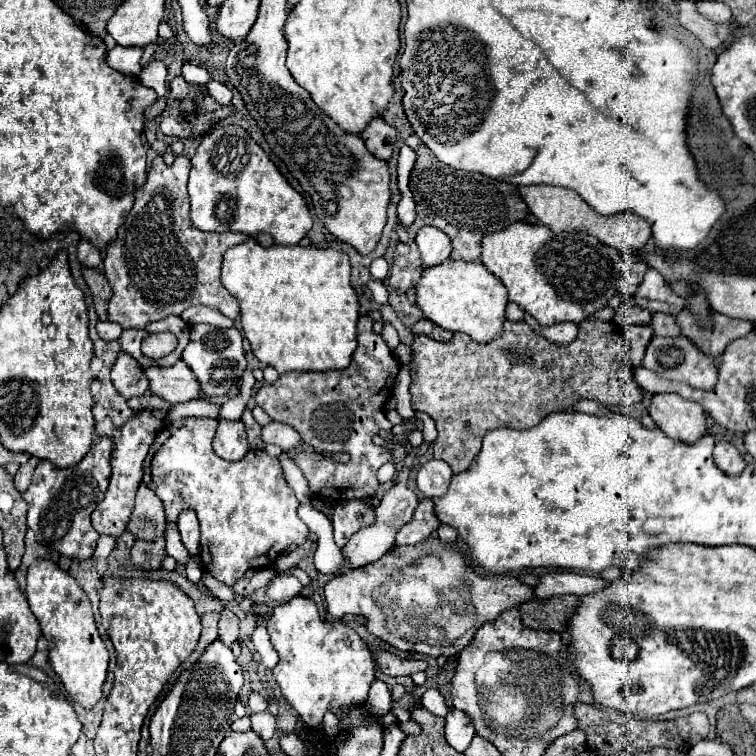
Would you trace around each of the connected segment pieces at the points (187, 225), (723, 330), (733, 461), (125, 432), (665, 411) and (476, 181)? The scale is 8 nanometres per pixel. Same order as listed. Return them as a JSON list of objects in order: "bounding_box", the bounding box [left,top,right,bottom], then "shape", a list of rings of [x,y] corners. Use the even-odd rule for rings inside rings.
[{"bounding_box":[104,156,272,328],"shape":[[[162,156],[152,160],[144,186],[134,192],[134,206],[126,222],[118,228],[116,240],[106,248],[104,274],[112,286],[108,318],[122,328],[144,328],[144,324],[164,316],[180,316],[190,306],[210,306],[228,318],[238,316],[238,300],[220,282],[222,258],[228,248],[256,238],[262,246],[272,246],[270,234],[260,232],[248,236],[242,232],[202,232],[192,226],[190,200],[186,180],[190,160],[176,156],[172,166],[166,166]]]},{"bounding_box":[676,306,754,358],"shape":[[[684,306],[684,310],[676,316],[678,326],[682,328],[682,334],[688,336],[702,352],[720,358],[724,348],[736,340],[738,336],[746,336],[746,332],[754,330],[754,324],[748,320],[736,320],[736,318],[728,318],[724,314],[712,314],[714,320],[714,328],[706,330],[702,328],[702,324],[696,324],[694,314]]]},{"bounding_box":[714,440,746,476],"shape":[[[718,440],[716,442],[714,462],[716,462],[718,468],[722,468],[730,476],[738,476],[746,466],[744,456],[736,450],[736,446],[732,442],[726,442],[726,440]]]},{"bounding_box":[92,408,162,536],"shape":[[[144,408],[138,414],[134,414],[124,426],[122,426],[122,434],[118,436],[118,440],[114,442],[114,450],[112,450],[112,478],[110,478],[110,486],[106,490],[106,496],[102,500],[102,504],[96,508],[96,512],[92,512],[92,524],[96,528],[98,534],[108,534],[108,536],[120,536],[126,530],[126,524],[130,520],[130,514],[134,510],[134,498],[136,498],[136,490],[142,482],[142,464],[144,458],[156,438],[156,434],[162,430],[162,420],[152,416],[152,410]]]},{"bounding_box":[648,392,706,442],"shape":[[[674,392],[654,394],[648,414],[666,436],[682,442],[694,442],[706,434],[706,414],[700,406]]]},{"bounding_box":[396,144,528,260],"shape":[[[424,144],[416,148],[416,164],[410,174],[410,190],[416,202],[416,220],[412,226],[402,226],[398,222],[396,232],[400,236],[400,242],[410,242],[416,230],[422,226],[436,226],[452,238],[454,260],[478,260],[482,248],[480,244],[486,234],[524,220],[528,214],[528,206],[520,200],[516,186],[492,180],[484,174],[448,168],[440,164]]]}]

